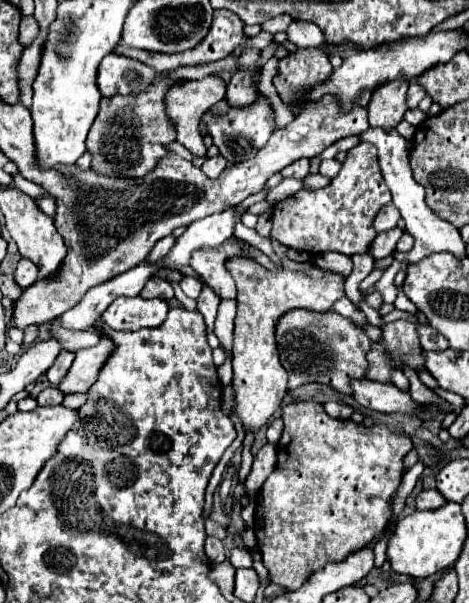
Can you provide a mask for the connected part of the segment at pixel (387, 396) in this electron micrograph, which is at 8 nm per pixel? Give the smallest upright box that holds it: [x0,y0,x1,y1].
[351,379,415,413]

